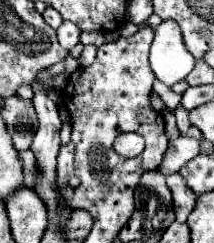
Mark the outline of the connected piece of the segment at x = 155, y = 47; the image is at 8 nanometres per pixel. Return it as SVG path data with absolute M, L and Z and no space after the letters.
M165 20L155 28L155 40L151 44L151 70L167 86L181 82L195 66L195 58L185 48L179 24Z

